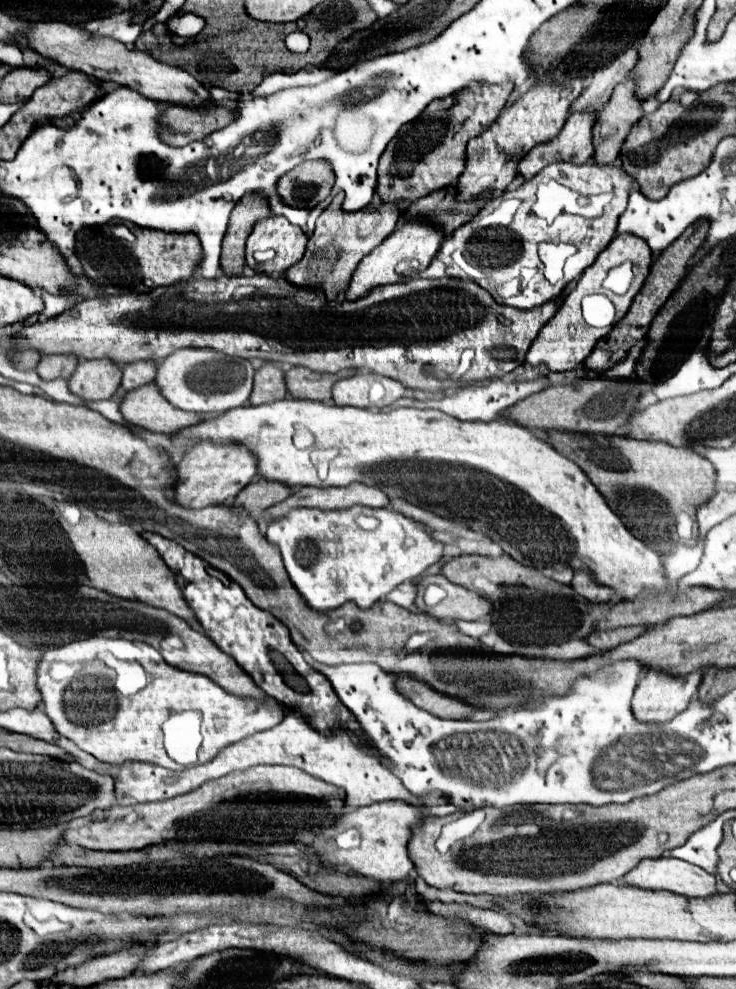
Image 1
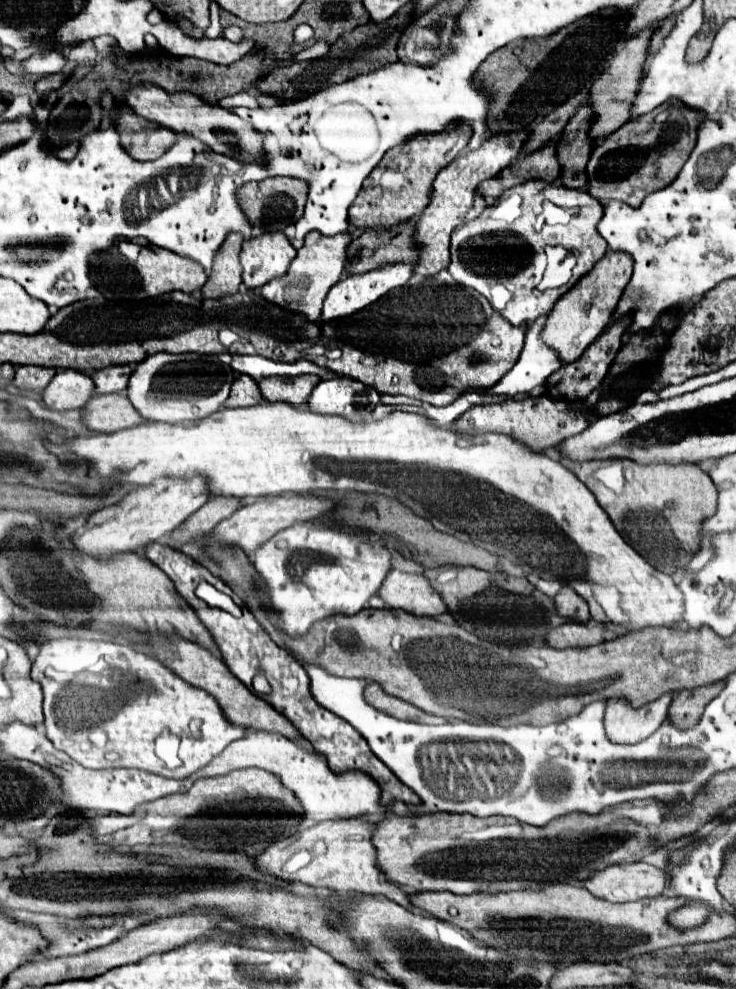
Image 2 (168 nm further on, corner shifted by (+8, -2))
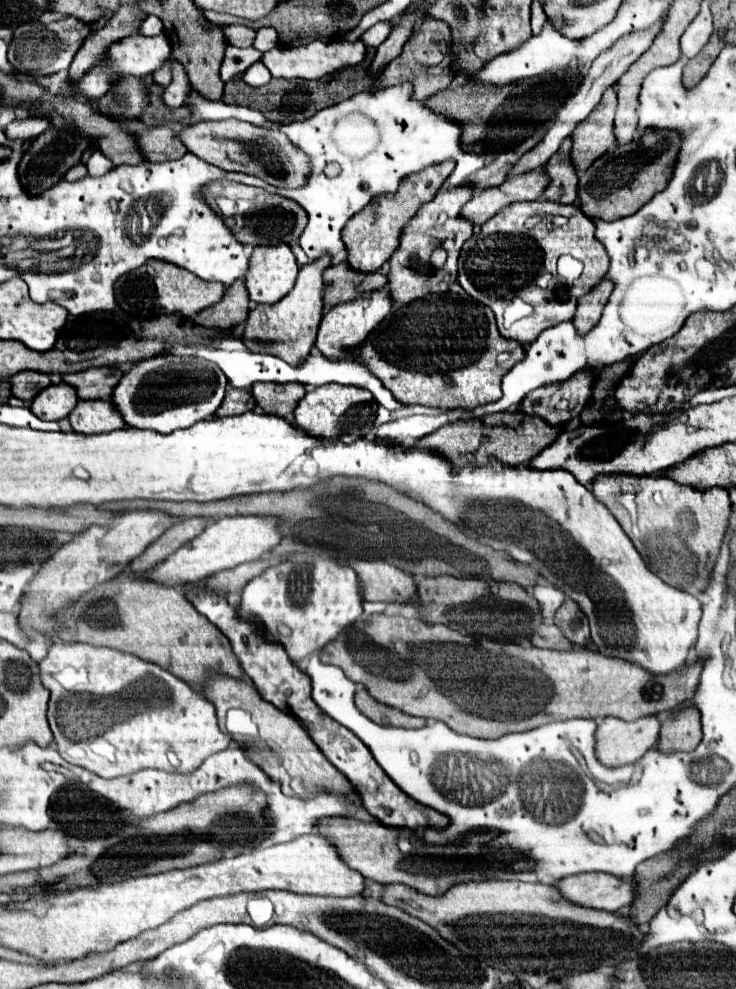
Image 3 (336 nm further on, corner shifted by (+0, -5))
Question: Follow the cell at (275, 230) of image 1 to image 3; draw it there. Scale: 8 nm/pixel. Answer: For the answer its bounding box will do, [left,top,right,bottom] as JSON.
[245,243,297,303]

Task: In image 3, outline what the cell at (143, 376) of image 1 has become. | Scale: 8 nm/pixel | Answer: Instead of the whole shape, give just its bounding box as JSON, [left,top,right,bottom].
[63,367,123,399]

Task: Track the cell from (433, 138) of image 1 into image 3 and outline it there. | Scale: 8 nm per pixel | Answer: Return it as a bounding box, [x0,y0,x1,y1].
[343,161,455,271]

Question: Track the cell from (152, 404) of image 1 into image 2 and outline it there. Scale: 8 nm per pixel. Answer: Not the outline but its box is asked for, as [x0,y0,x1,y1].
[81,392,145,432]

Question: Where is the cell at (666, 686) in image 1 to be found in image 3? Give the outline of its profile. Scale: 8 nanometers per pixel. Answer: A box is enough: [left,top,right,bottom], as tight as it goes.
[597,715,661,767]

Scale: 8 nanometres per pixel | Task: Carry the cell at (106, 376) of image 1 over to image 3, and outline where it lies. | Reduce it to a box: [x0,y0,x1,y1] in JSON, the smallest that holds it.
[31,383,79,421]

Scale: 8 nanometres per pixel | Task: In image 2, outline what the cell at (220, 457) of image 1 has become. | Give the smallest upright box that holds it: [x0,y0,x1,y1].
[69,478,209,560]

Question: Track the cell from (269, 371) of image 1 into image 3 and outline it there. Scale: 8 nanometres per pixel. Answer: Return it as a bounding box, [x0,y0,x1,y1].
[215,389,255,417]

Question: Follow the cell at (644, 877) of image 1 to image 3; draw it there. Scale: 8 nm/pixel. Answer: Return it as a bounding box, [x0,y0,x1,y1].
[557,873,631,911]

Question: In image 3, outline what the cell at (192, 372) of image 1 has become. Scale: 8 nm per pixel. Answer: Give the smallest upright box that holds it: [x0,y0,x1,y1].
[113,357,227,433]

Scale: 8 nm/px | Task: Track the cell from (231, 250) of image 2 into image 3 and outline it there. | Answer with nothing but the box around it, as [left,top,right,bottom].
[193,281,249,329]

